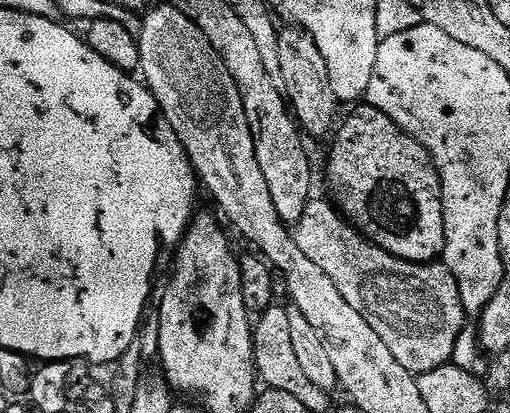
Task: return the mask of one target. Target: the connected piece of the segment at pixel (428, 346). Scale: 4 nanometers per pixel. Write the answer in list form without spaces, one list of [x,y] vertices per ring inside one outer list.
[[[318,197],[311,198],[292,234],[304,257],[320,265],[320,269],[332,277],[332,285],[340,289],[340,297],[344,297],[344,301],[348,301],[348,305],[352,305],[352,309],[356,309],[356,313],[360,313],[360,317],[364,317],[364,321],[368,321],[368,325],[380,333],[380,341],[392,349],[392,357],[396,357],[404,369],[417,377],[451,362],[457,339],[464,334],[465,327],[462,326],[468,320],[468,312],[462,304],[456,277],[445,263],[409,263],[388,253],[351,226],[333,202],[325,203]]]

